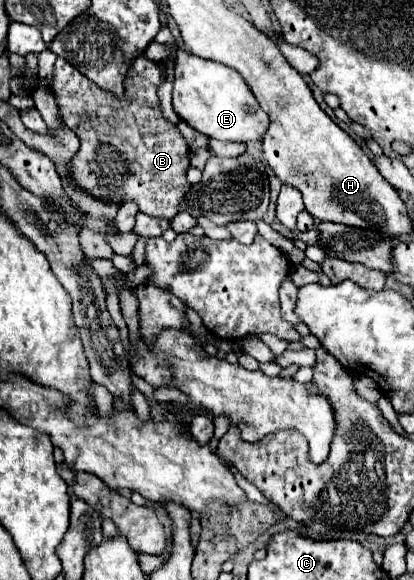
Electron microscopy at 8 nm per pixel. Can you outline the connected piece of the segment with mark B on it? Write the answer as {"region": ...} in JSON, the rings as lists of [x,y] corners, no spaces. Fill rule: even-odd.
{"region":[[[143,54],[131,64],[125,76],[125,100],[119,100],[107,94],[105,90],[97,88],[95,84],[91,84],[91,80],[87,80],[77,68],[67,64],[67,60],[63,58],[57,58],[53,70],[53,94],[61,110],[61,118],[69,128],[75,130],[75,134],[81,140],[77,154],[71,158],[67,166],[69,182],[107,204],[113,202],[121,206],[127,202],[135,202],[139,206],[139,212],[147,216],[173,220],[179,214],[179,204],[183,196],[191,188],[191,182],[187,180],[187,168],[191,166],[191,162],[189,162],[189,146],[181,136],[179,128],[169,120],[165,120],[161,114],[161,104],[157,96],[159,84],[161,84],[159,64],[145,58]],[[83,114],[89,116],[89,120],[81,120]]]}

